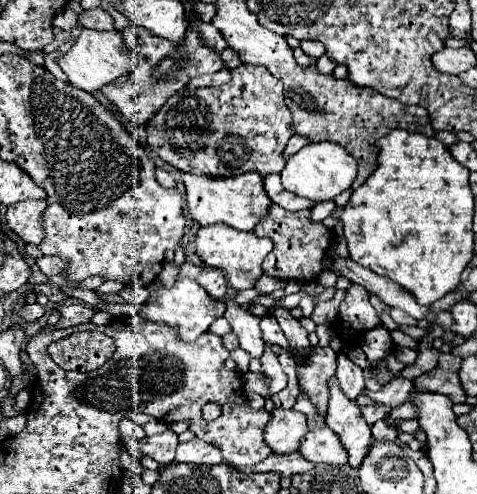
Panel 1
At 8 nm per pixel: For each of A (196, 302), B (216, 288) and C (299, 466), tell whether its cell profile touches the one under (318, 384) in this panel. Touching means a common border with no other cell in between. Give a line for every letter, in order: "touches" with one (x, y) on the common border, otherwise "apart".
A: apart
B: apart
C: apart

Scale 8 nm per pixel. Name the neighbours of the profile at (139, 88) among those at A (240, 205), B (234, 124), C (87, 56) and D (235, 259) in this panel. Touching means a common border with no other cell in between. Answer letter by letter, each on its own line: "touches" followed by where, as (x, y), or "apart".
A: apart
B: touches (164, 103)
C: touches (126, 71)
D: apart

